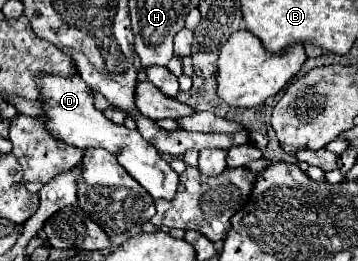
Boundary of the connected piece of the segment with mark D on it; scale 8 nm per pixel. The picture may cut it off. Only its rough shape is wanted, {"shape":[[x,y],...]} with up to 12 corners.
{"shape":[[42,75],[46,125],[80,149],[102,148],[154,197],[178,175],[136,129],[94,109],[86,83]]}

